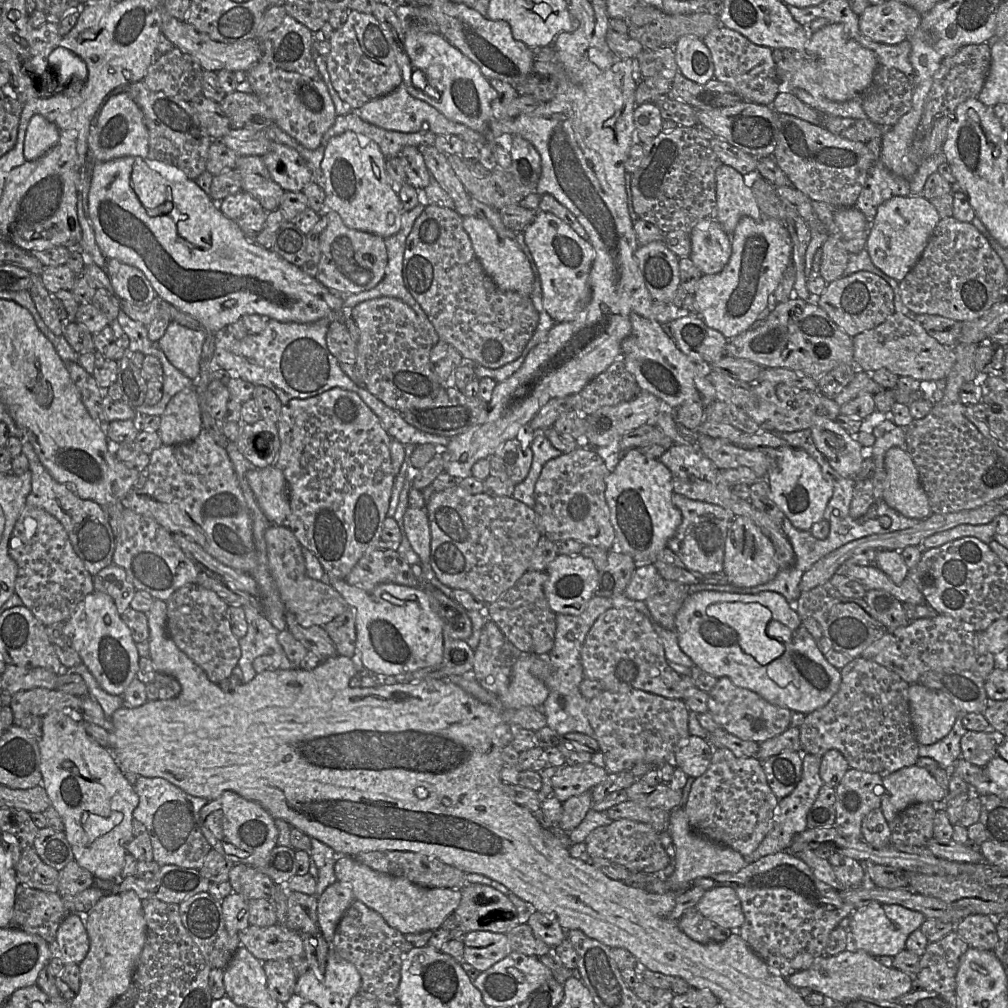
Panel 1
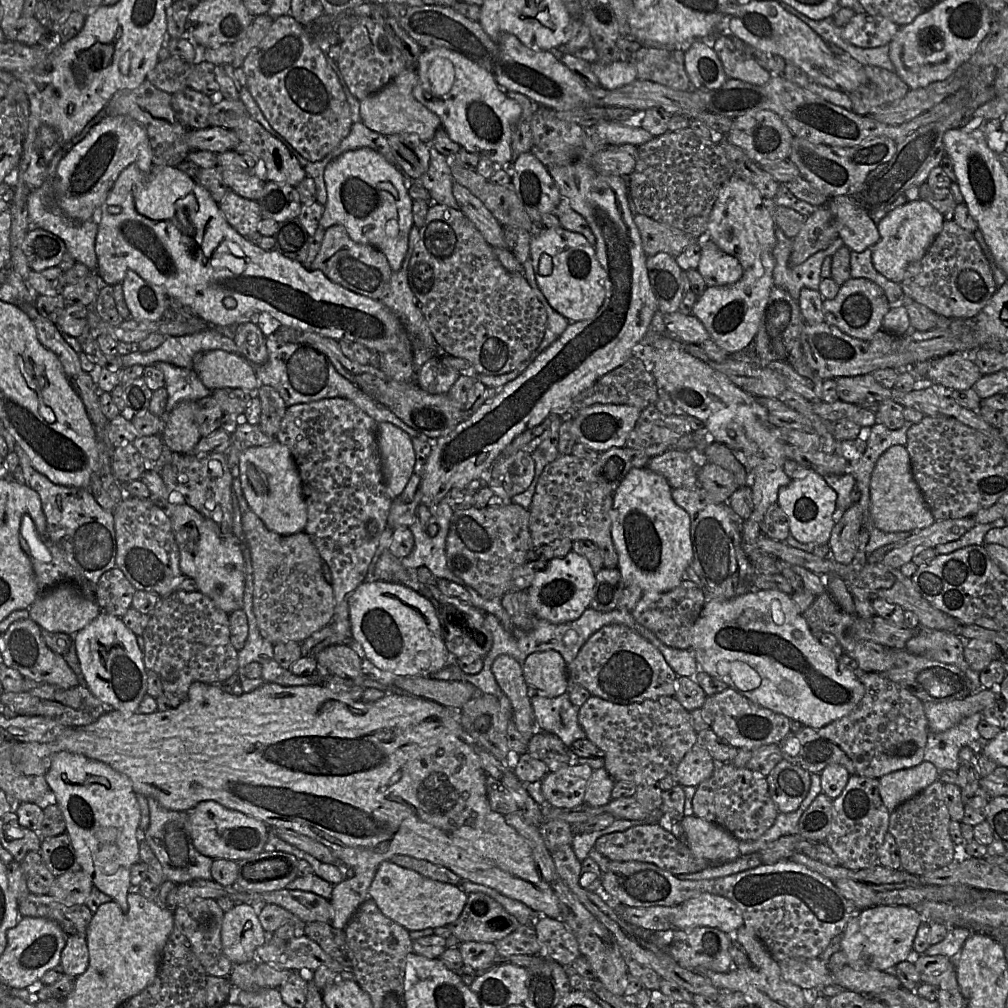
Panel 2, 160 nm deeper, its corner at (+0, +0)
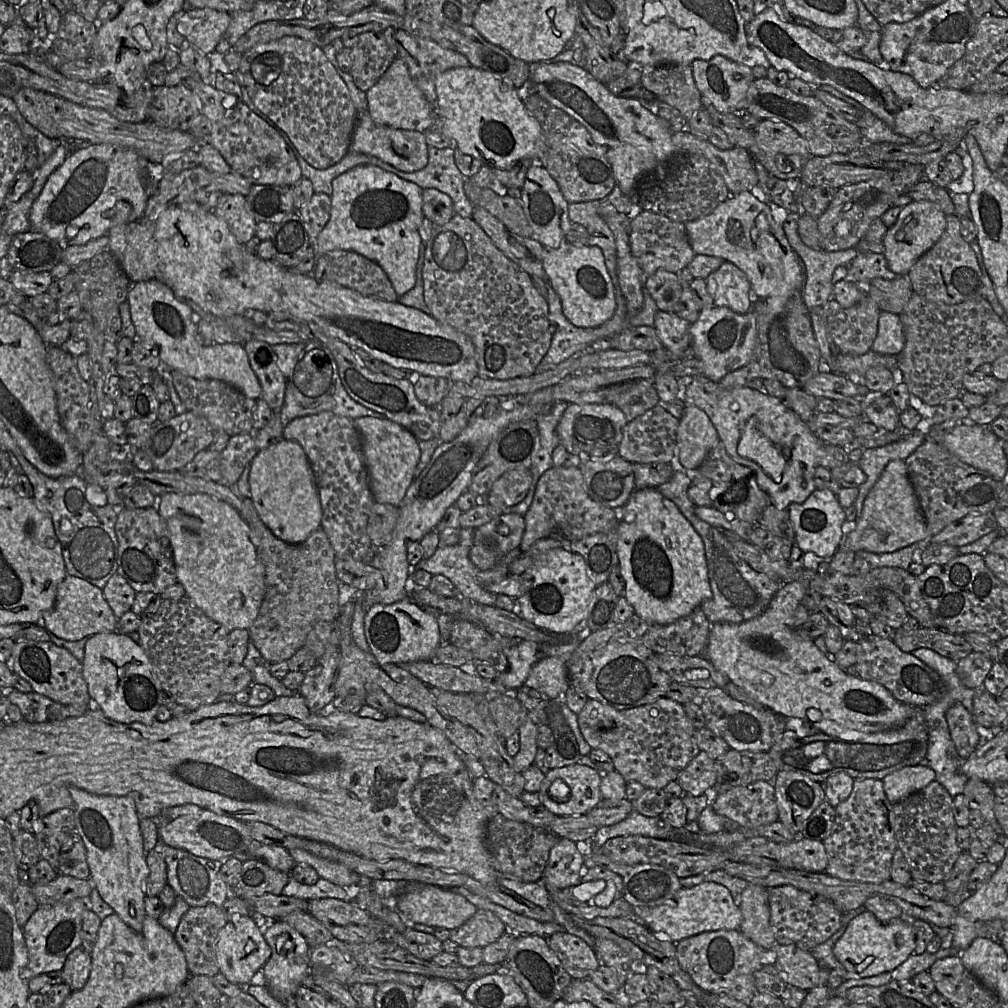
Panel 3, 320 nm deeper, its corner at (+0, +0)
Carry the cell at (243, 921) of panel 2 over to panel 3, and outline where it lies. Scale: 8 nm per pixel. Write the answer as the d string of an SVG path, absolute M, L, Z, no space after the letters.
M233 916L219 931L216 944L216 959L220 972L228 981L247 987L266 985L263 967L271 957L271 948L263 936L263 928L249 916Z

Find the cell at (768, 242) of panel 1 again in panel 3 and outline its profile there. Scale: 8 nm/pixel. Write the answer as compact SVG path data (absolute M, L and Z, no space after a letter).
M712 306L703 309L698 319L690 325L691 351L702 363L702 374L714 382L719 382L728 373L737 370L750 360L757 341L756 314L751 309L745 314L739 314L727 307Z

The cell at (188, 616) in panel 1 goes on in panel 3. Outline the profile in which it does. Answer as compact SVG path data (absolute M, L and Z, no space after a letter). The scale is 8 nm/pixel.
M185 595L179 599L162 599L154 613L141 618L137 631L154 674L177 704L194 711L217 701L222 675L232 663L228 646L230 632L224 626L208 618Z

